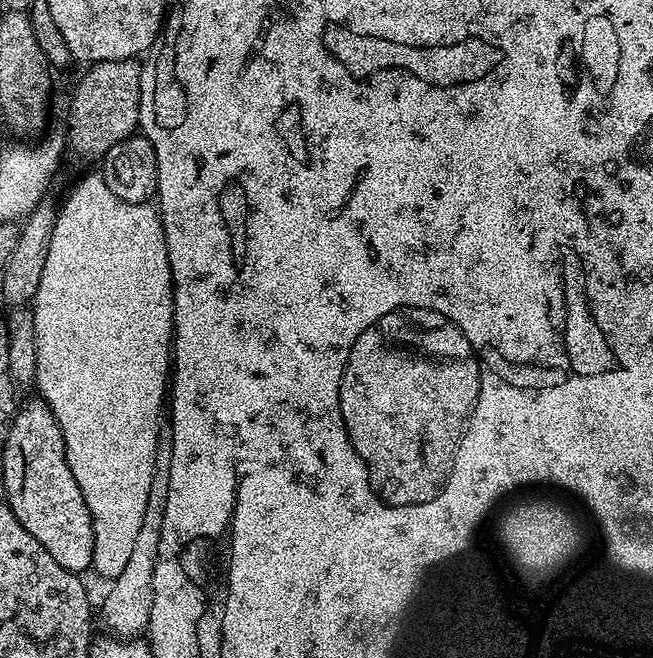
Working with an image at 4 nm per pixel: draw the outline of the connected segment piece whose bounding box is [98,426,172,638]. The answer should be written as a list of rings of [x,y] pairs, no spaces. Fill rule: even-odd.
[[[161,427],[156,447],[156,469],[150,482],[150,498],[146,498],[146,514],[142,517],[142,527],[138,529],[138,539],[134,541],[134,551],[126,562],[122,574],[107,585],[108,593],[104,596],[104,605],[99,605],[98,612],[104,615],[104,624],[116,638],[136,638],[148,627],[150,606],[152,605],[152,583],[154,566],[158,558],[158,542],[162,530],[162,518],[166,514],[166,494],[170,490],[170,458],[172,457],[171,427]]]

